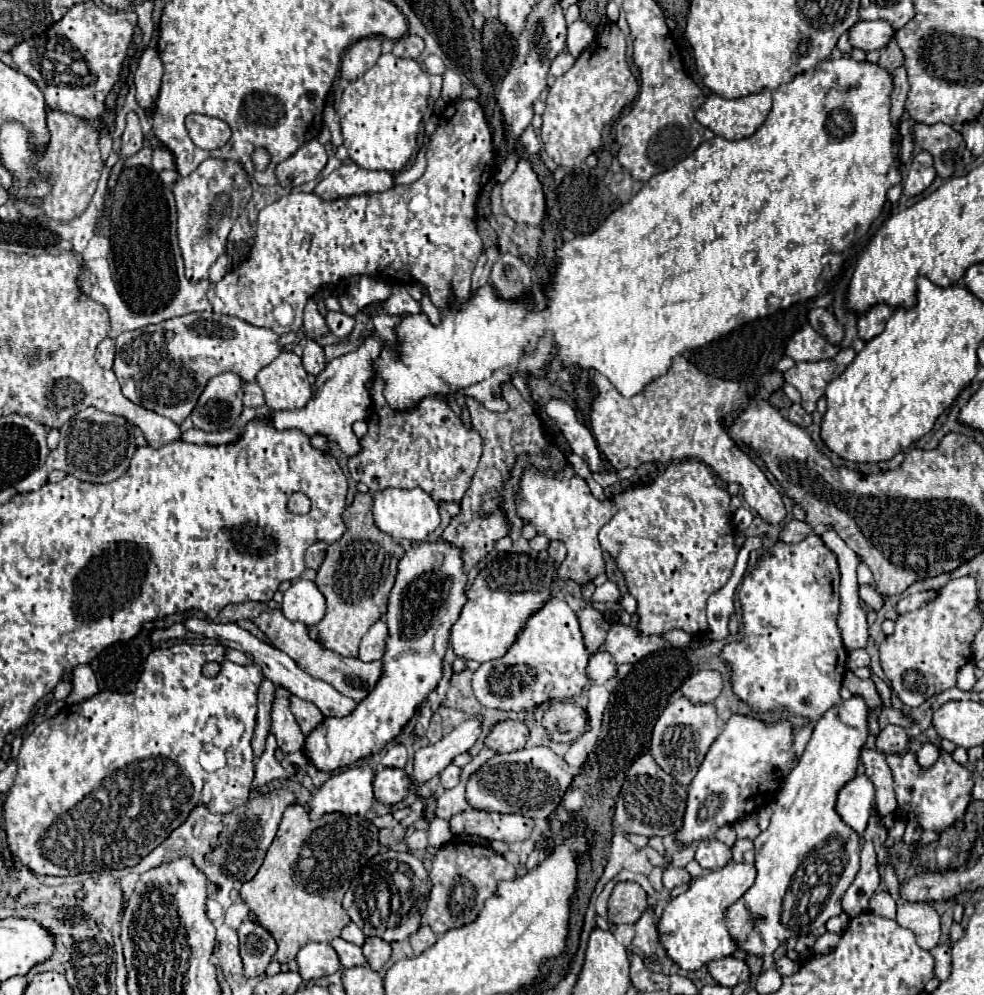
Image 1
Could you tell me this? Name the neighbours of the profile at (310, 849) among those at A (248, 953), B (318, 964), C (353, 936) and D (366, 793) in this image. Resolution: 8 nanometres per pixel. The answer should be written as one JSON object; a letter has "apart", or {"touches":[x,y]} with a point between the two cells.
{"A":{"touches":[269,932]},"B":{"touches":[309,943]},"C":{"touches":[344,927]},"D":{"touches":[330,812]}}

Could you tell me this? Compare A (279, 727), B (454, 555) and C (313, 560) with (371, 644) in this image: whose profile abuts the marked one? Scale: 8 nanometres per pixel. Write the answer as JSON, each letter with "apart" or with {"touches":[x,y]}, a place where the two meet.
{"A":"apart","B":{"touches":[388,637]},"C":"apart"}

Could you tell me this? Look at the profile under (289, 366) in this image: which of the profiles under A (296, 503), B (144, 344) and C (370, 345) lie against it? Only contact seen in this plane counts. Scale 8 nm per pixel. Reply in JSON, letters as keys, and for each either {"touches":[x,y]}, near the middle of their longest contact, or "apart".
{"A":"apart","B":{"touches":[267,365]},"C":{"touches":[301,407]}}

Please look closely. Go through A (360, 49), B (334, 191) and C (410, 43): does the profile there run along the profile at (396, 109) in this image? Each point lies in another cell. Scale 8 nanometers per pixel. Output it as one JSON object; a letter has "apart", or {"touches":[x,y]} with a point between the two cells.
{"A":{"touches":[366,70]},"B":{"touches":[371,169]},"C":{"touches":[403,57]}}

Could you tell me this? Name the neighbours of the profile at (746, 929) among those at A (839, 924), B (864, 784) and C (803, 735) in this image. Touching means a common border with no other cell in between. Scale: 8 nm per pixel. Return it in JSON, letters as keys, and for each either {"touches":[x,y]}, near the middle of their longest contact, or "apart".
{"A":{"touches":[833,917]},"B":{"touches":[838,812]},"C":{"touches":[808,740]}}

